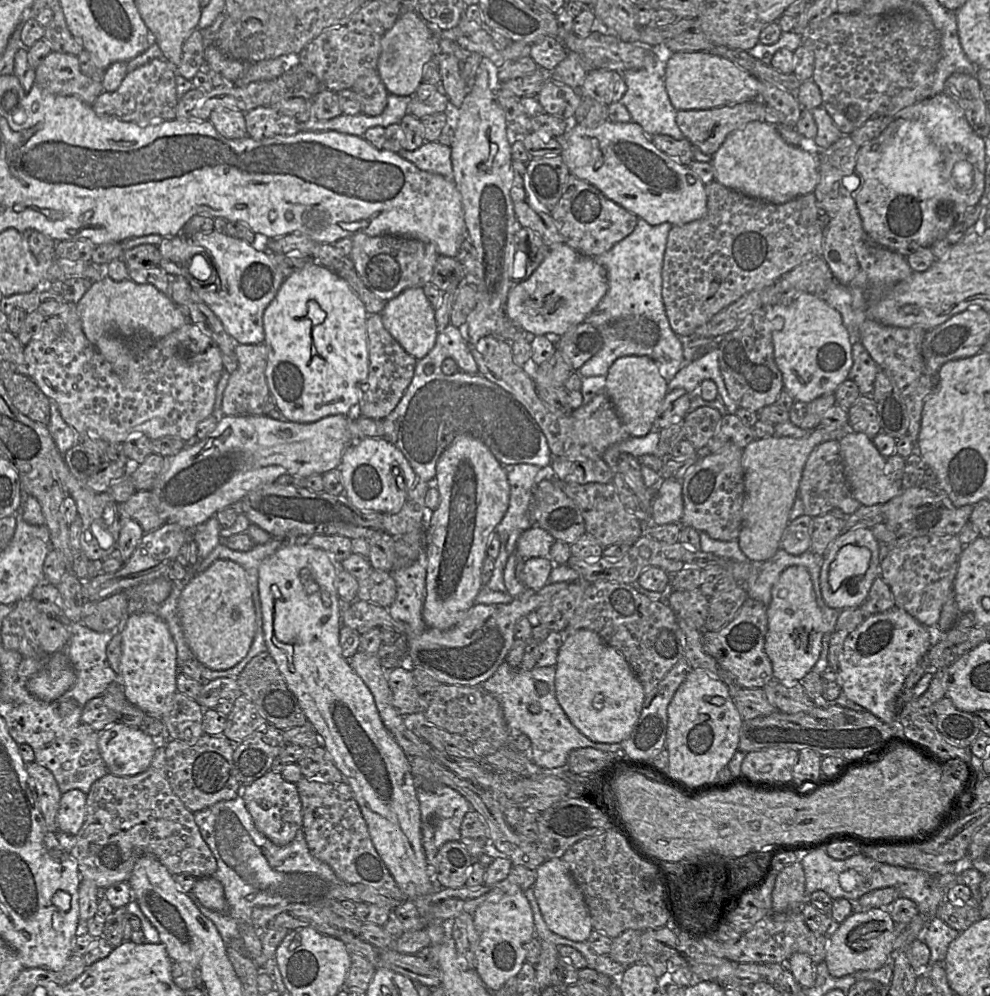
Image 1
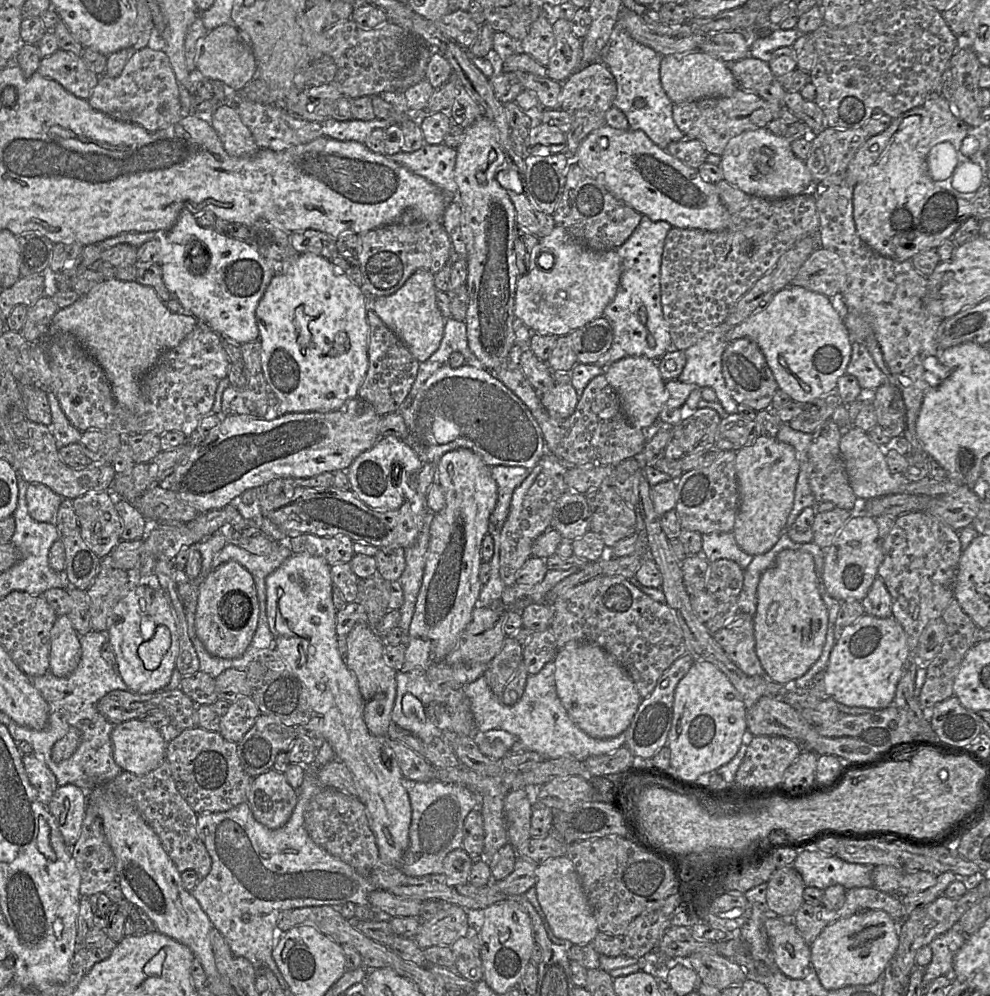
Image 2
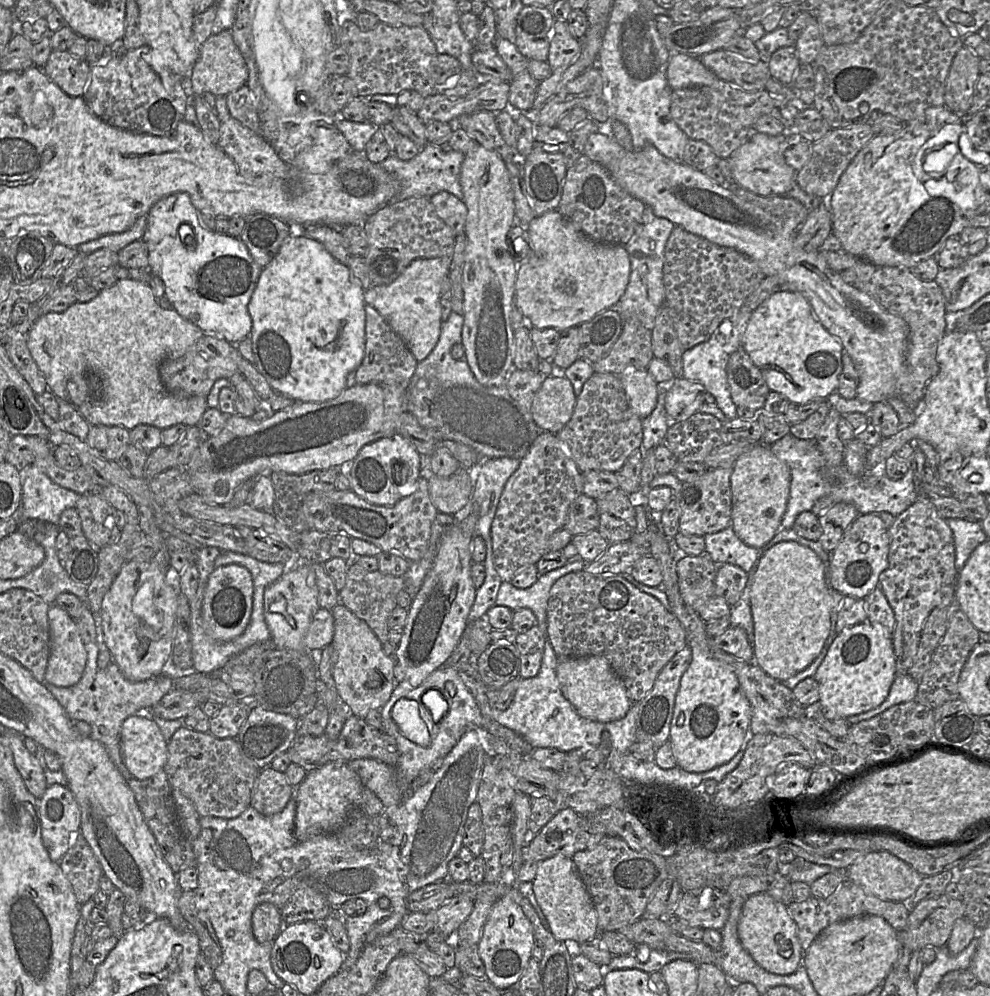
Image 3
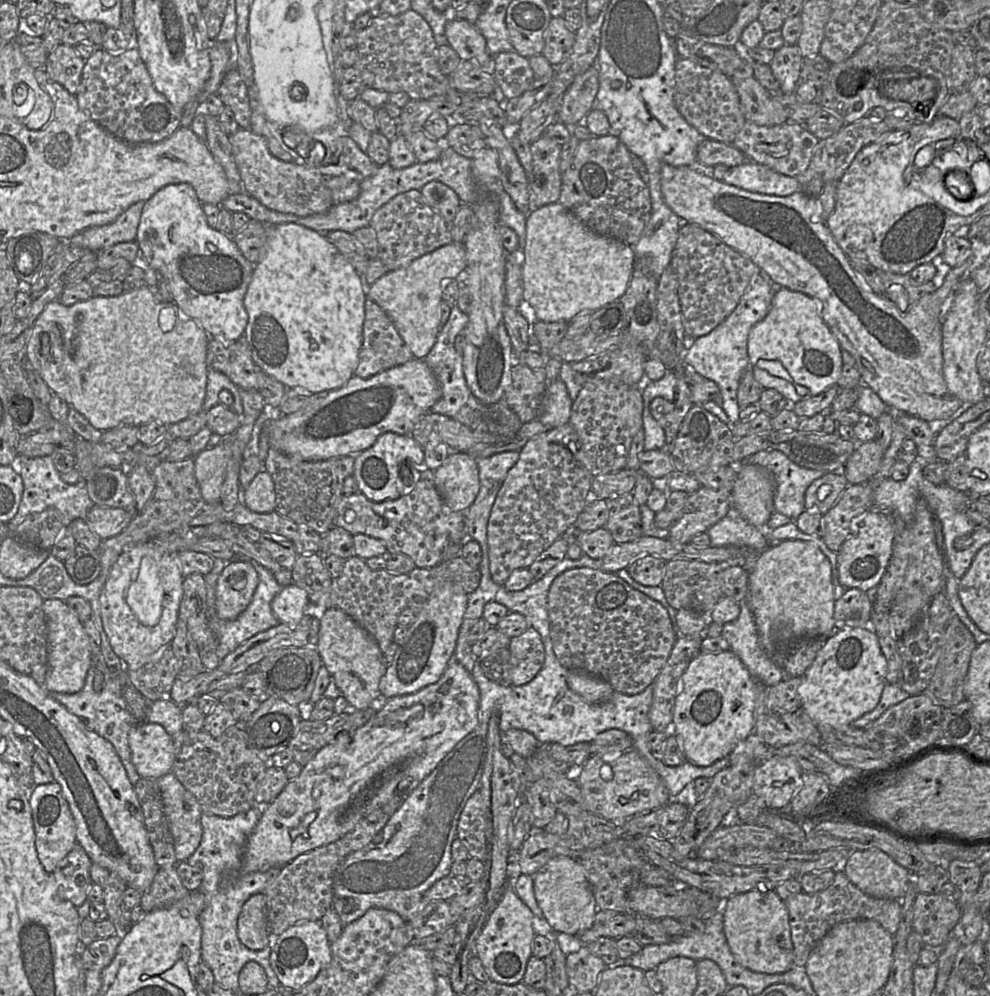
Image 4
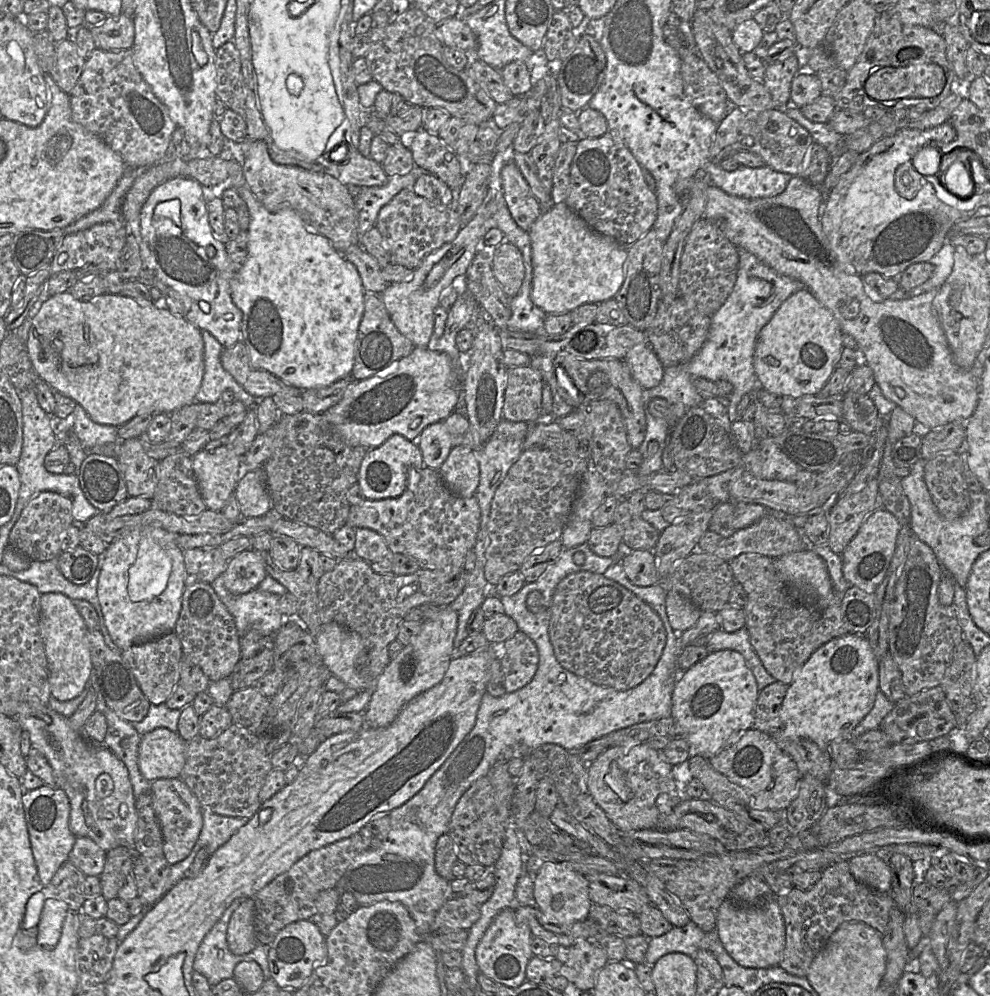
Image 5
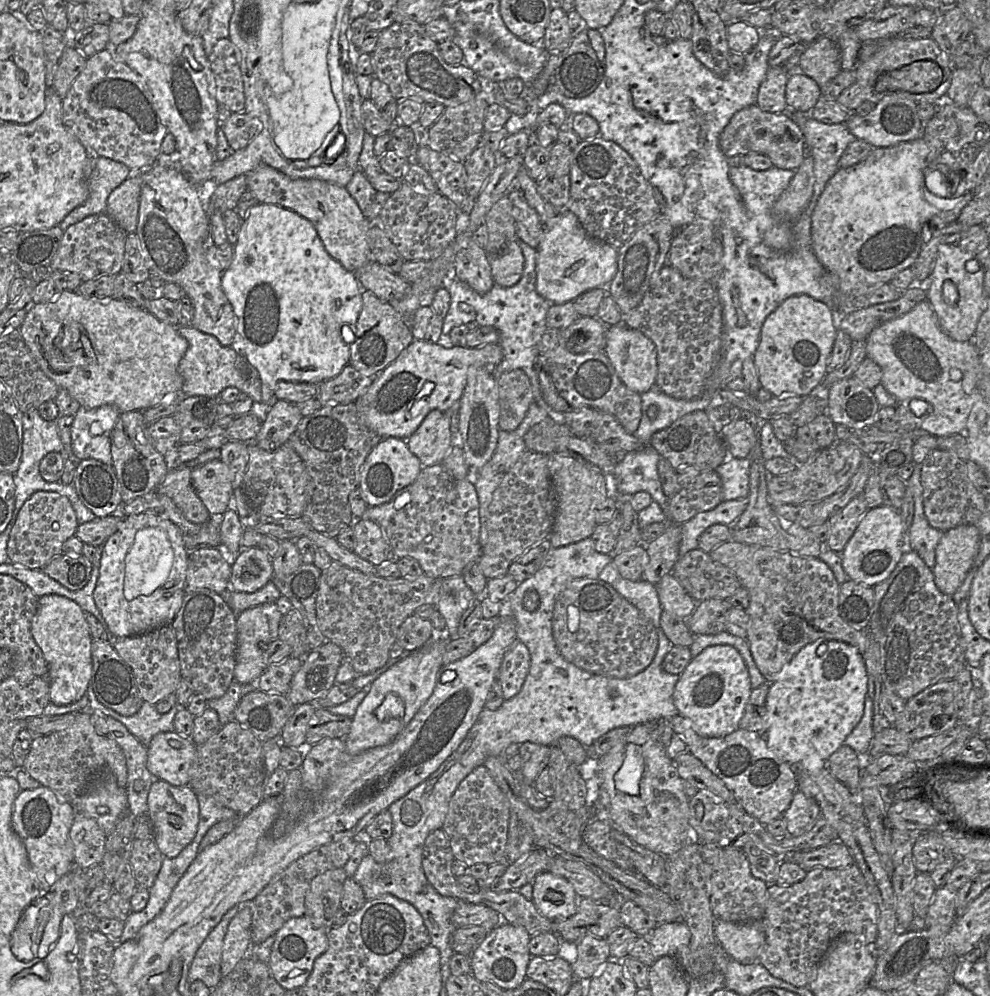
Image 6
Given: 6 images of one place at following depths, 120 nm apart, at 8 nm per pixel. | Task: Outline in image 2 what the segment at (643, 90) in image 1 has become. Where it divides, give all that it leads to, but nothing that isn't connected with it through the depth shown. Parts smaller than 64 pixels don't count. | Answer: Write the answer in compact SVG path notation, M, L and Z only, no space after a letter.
M618 21L614 27L609 43L602 50L601 62L607 66L613 74L617 93L613 101L613 106L620 109L628 119L629 129L642 130L657 146L665 149L670 142L680 140L684 134L676 126L672 117L673 102L668 98L660 81L660 64L662 55L652 48L635 41L623 28L618 26Z

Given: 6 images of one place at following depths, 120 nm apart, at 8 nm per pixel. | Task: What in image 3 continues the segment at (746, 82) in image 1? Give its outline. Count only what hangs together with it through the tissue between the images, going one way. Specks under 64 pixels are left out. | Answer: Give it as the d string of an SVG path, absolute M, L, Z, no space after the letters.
M672 54L666 77L672 90L711 85L718 77L707 69L697 57Z

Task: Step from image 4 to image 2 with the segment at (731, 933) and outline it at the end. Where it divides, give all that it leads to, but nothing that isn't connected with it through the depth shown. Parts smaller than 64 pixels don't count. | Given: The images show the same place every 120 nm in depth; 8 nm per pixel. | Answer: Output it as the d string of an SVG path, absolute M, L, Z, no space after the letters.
M770 914L764 922L768 937L768 946L772 952L774 962L780 971L791 979L803 978L810 966L810 946L808 946L799 934L792 919L778 917Z

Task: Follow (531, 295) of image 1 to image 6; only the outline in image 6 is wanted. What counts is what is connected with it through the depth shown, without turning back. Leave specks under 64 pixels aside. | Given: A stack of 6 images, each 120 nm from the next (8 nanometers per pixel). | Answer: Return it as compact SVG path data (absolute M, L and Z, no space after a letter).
M570 210L563 213L557 213L557 215L553 219L551 219L551 221L549 221L546 225L544 225L541 240L539 242L538 247L535 250L536 250L536 291L538 292L539 295L548 300L551 303L551 305L573 302L580 294L593 288L607 288L608 284L613 279L617 270L618 249L614 248L613 246L607 243L604 243L591 237L582 227L577 216L573 214Z

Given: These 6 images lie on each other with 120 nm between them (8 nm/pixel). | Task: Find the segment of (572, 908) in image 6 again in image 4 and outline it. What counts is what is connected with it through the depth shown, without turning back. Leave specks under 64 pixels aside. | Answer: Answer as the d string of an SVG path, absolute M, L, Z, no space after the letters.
M557 856L534 875L534 894L550 927L556 932L577 935L590 929L598 910L592 886L578 859Z

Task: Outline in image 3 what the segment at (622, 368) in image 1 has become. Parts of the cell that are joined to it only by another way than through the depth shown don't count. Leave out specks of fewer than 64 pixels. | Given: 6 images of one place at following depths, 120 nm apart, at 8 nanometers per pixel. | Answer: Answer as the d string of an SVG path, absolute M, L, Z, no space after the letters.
M626 368L619 377L632 410L641 419L647 417L656 406L657 382L647 369Z

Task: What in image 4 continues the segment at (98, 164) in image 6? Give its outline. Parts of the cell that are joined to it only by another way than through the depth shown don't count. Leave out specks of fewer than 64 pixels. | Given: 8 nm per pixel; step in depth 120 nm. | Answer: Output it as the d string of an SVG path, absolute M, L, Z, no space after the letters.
M138 201L132 204L109 224L86 228L70 239L62 241L69 242L69 246L84 248L91 252L102 251L118 243L135 241L144 203Z

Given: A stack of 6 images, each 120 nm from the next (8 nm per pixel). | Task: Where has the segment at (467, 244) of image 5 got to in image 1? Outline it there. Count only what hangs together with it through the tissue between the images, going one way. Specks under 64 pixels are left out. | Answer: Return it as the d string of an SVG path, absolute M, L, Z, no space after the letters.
M409 288L386 302L381 312L385 329L416 360L424 358L434 347L438 335L435 309L426 297L423 288Z

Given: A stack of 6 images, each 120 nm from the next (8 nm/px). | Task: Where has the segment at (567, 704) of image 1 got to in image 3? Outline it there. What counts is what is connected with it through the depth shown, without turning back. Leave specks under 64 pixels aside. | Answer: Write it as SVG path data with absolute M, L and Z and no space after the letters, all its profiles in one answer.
M602 656L558 657L556 674L562 694L583 718L603 723L620 720L633 703L623 681Z

